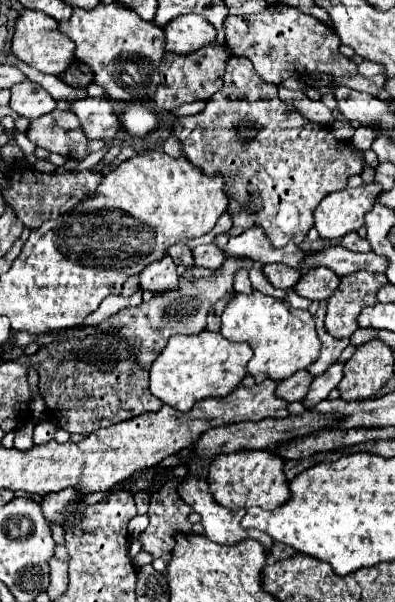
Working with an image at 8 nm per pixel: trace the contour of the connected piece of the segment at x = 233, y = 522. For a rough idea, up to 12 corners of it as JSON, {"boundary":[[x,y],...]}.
{"boundary":[[188,475],[180,497],[202,517],[204,535],[220,545],[274,541],[258,529],[242,529],[246,509],[218,505],[206,479]]}

